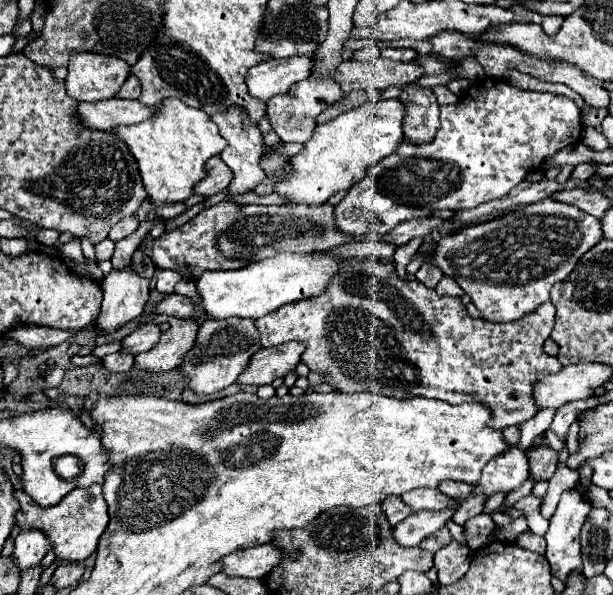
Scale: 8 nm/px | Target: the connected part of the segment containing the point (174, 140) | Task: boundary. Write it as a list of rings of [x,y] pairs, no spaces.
[[[166,98],[154,108],[156,114],[152,114],[152,118],[134,126],[116,126],[112,132],[118,140],[128,144],[138,162],[144,188],[156,206],[166,202],[184,202],[192,196],[194,184],[204,178],[206,160],[220,154],[226,142],[220,138],[218,128],[204,110],[184,104],[180,98]]]

